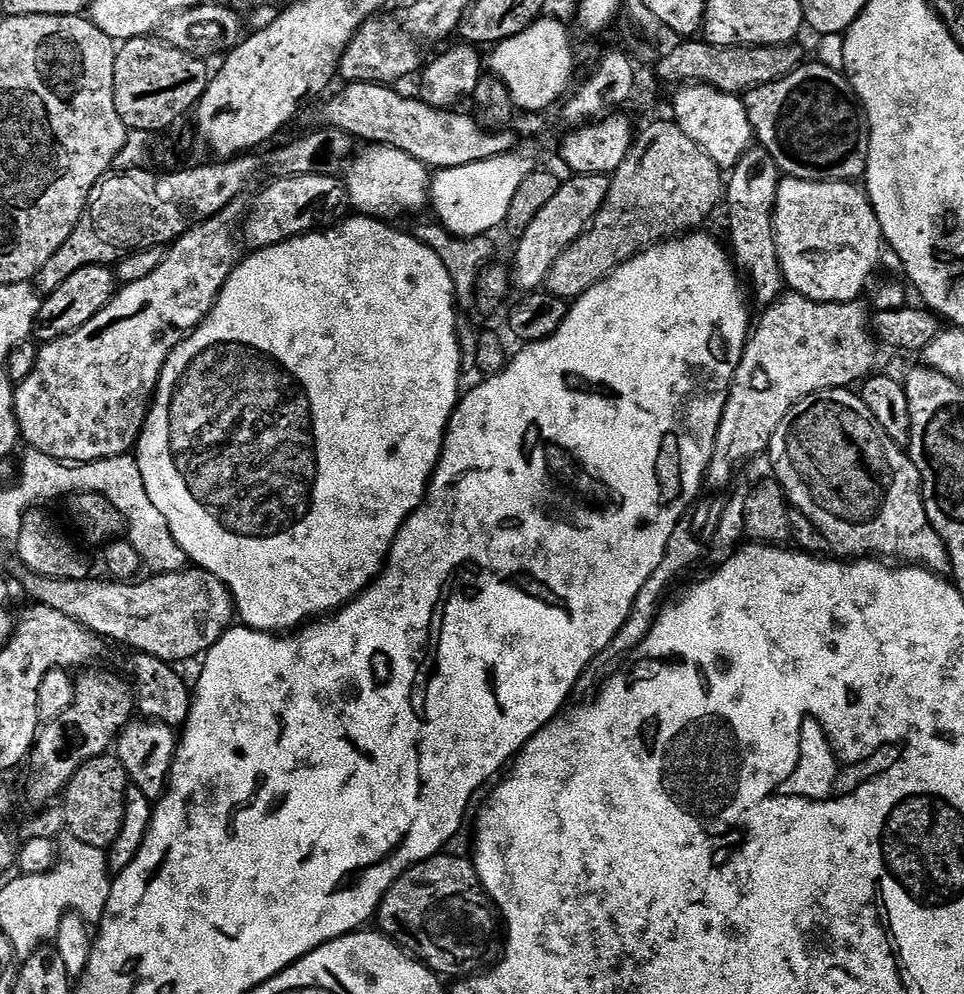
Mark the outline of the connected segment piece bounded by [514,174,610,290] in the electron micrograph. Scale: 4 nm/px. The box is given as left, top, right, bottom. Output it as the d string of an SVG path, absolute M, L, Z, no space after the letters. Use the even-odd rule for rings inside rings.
M569 175L560 185L554 198L538 210L526 232L522 234L516 245L516 272L514 268L514 284L520 290L536 290L547 281L554 262L575 242L591 225L598 210L608 197L608 176Z

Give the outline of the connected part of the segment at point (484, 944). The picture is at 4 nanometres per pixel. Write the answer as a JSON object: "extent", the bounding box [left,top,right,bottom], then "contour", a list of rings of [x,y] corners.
{"extent":[374,854,502,978],"contour":[[[437,854],[431,856],[429,860],[424,860],[422,863],[416,864],[410,870],[403,872],[403,874],[401,874],[394,882],[394,886],[390,886],[390,890],[382,898],[380,909],[376,911],[374,920],[375,923],[380,923],[377,924],[379,931],[383,932],[384,935],[389,936],[398,947],[404,949],[404,951],[407,952],[408,955],[413,956],[415,960],[422,961],[422,963],[426,965],[431,972],[435,972],[437,976],[441,978],[449,978],[448,976],[456,976],[452,978],[467,978],[496,963],[498,953],[502,948],[502,924],[498,919],[498,909],[496,905],[493,904],[492,899],[486,894],[486,890],[478,878],[476,867],[472,864],[471,859],[464,857],[463,860],[460,856],[448,855],[449,854]]]}

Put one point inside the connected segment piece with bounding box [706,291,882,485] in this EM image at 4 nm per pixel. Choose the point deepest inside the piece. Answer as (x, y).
(798, 347)

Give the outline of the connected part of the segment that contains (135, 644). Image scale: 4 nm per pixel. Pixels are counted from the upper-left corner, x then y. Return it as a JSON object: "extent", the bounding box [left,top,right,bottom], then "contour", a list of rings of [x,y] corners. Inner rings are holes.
{"extent":[20,566,235,664],"contour":[[[195,566],[185,567],[182,572],[163,572],[149,575],[149,580],[121,582],[113,578],[106,580],[59,580],[49,576],[39,576],[30,569],[21,567],[20,584],[29,601],[50,606],[68,618],[74,618],[101,639],[122,644],[139,655],[156,657],[160,661],[179,664],[184,660],[196,659],[217,644],[218,638],[233,625],[235,609],[230,590],[214,574]]]}

